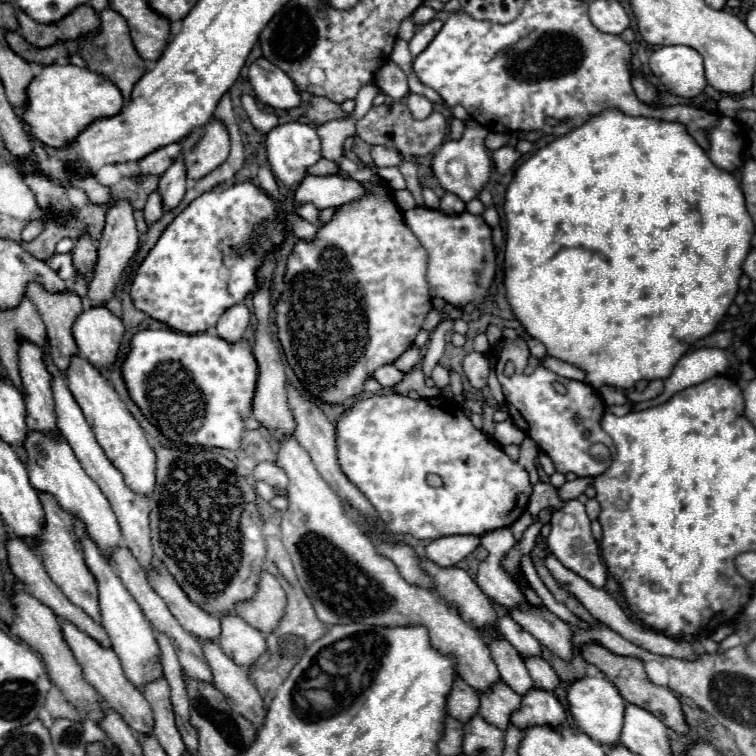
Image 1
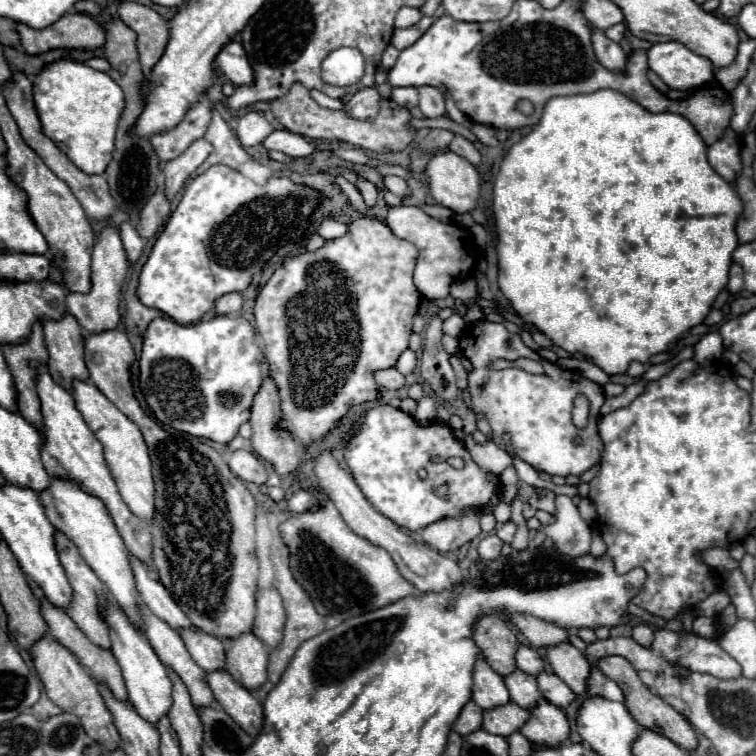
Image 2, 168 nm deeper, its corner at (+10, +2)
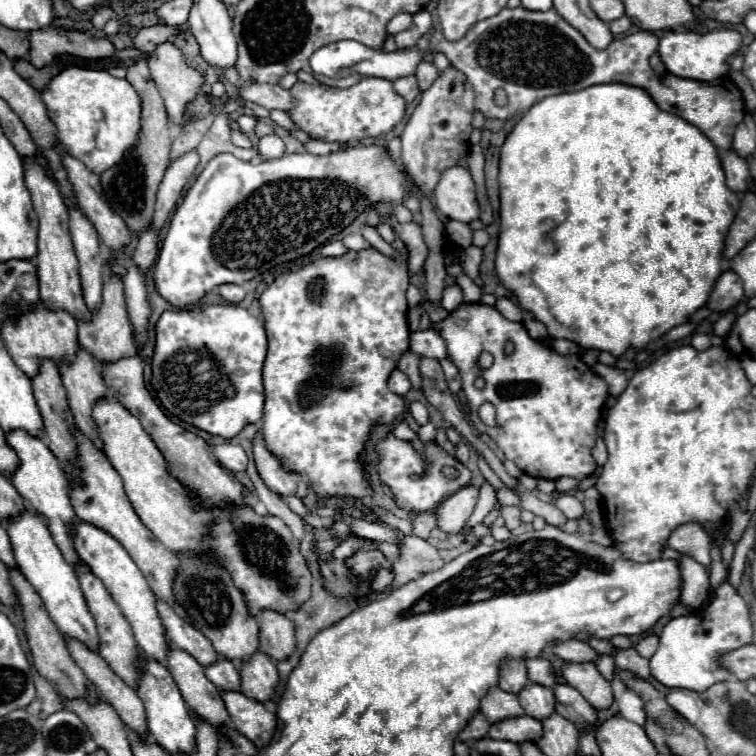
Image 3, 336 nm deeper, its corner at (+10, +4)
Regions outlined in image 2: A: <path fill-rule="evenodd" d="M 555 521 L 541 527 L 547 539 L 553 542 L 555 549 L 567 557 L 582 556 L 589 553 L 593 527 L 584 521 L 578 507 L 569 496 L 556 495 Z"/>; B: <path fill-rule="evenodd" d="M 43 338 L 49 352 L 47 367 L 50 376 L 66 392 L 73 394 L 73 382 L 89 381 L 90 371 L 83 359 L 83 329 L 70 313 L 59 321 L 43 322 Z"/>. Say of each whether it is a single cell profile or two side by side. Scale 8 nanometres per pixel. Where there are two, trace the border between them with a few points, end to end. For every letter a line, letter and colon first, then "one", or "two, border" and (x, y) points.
A: one
B: one

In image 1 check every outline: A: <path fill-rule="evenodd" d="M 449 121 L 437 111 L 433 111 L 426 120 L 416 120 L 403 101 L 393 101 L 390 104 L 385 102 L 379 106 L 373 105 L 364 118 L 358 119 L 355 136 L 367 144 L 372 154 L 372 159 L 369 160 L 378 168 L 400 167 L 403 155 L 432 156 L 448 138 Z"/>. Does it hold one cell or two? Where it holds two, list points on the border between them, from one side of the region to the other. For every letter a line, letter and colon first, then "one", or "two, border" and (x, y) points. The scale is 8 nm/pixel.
A: two, border (369, 147), (375, 144), (386, 145), (402, 155)

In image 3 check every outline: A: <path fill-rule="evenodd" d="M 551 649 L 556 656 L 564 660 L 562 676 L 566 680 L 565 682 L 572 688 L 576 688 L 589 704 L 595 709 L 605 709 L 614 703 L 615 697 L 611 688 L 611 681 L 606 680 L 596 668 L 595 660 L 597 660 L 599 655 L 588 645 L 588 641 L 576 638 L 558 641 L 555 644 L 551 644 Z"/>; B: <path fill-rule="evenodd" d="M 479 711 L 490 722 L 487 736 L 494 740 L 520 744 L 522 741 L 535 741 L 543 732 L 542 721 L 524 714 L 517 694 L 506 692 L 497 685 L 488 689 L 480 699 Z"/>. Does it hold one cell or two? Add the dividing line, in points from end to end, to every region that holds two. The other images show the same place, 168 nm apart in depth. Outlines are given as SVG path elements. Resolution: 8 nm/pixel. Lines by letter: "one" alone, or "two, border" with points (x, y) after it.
A: two, border (594, 662), (566, 661), (564, 663)
B: two, border (524, 714), (507, 716), (495, 721), (491, 725)

